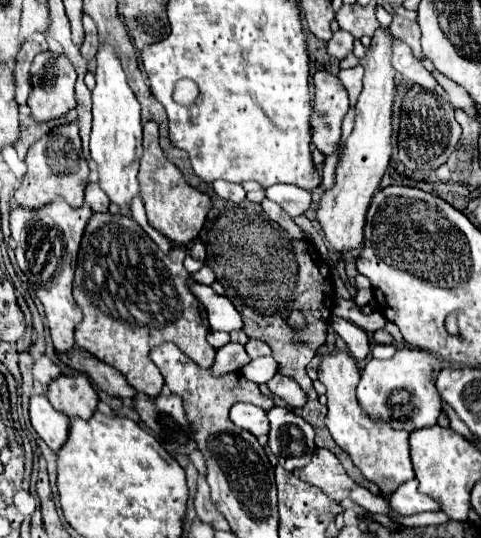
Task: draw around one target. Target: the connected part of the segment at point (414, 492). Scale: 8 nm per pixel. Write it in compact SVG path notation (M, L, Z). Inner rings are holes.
M412 479L412 481L406 481L402 483L392 495L390 495L390 505L396 513L400 515L416 515L416 513L422 513L422 511L440 511L440 503L434 501L432 497L428 495L422 495L418 491L418 481Z

